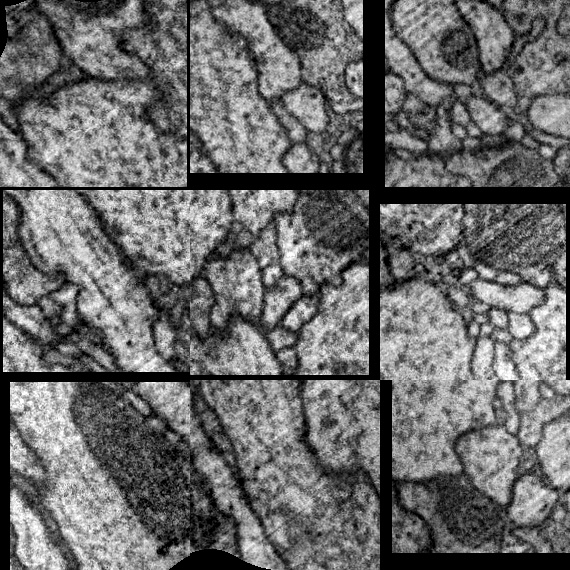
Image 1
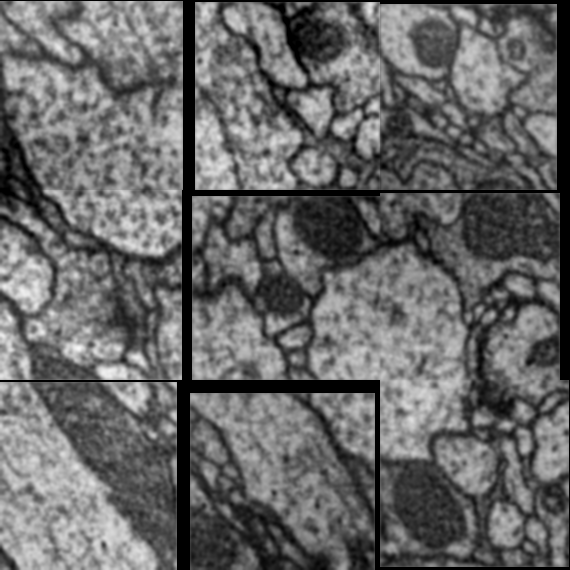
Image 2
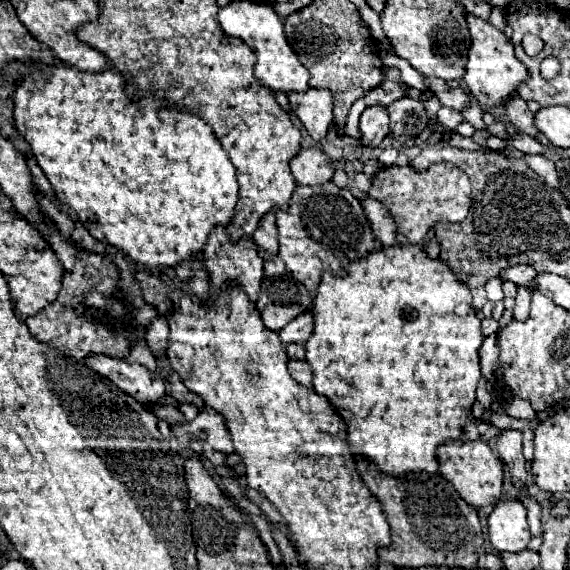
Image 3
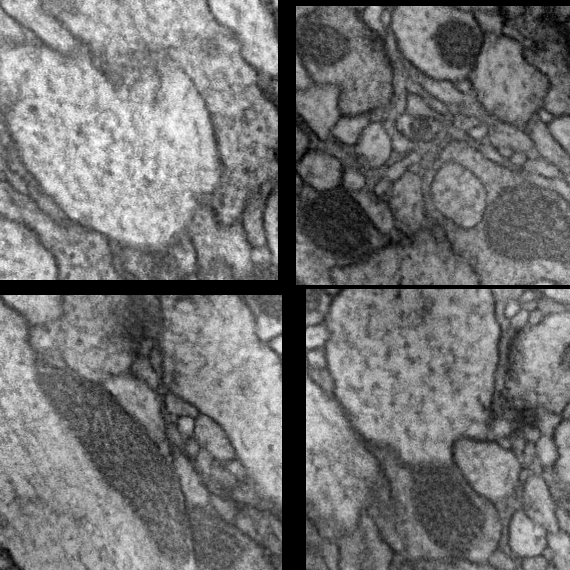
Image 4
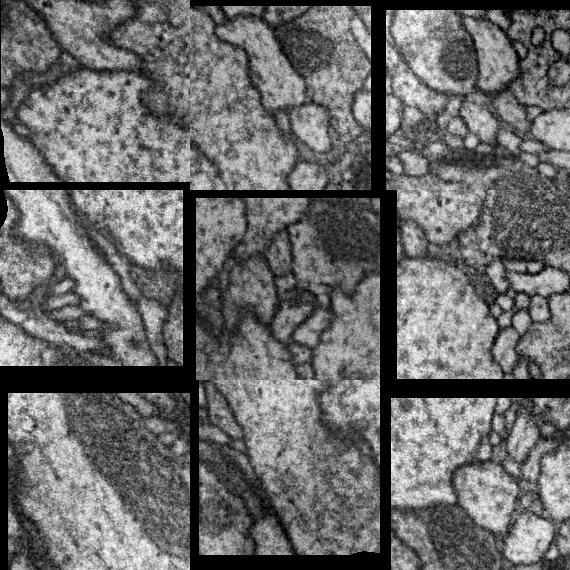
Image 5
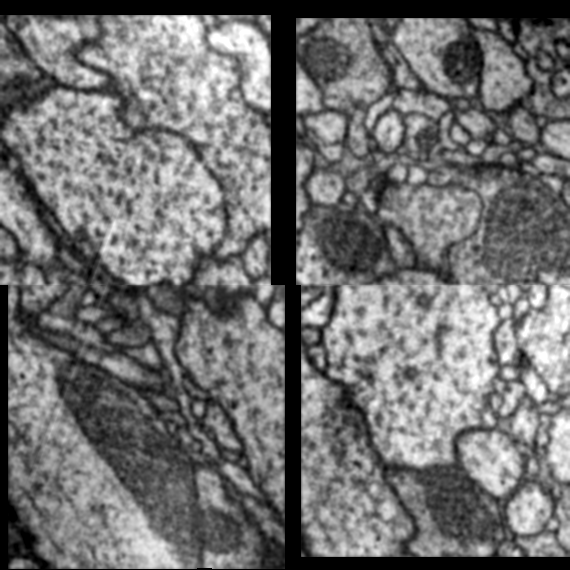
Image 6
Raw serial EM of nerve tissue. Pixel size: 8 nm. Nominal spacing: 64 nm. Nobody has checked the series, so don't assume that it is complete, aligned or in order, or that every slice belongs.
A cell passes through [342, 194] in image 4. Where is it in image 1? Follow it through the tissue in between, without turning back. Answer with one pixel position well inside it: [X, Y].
[327, 232]

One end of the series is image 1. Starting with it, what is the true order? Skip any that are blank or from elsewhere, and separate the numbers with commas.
1, 5, 6, 3, 2, 4

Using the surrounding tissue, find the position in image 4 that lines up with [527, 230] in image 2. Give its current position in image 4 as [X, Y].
[549, 233]

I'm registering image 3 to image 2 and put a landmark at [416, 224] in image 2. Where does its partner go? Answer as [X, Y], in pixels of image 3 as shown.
[427, 221]

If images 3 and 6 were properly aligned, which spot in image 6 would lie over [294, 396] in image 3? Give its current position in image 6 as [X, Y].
[310, 382]

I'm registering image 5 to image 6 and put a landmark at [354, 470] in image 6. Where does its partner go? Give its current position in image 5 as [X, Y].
[346, 469]

